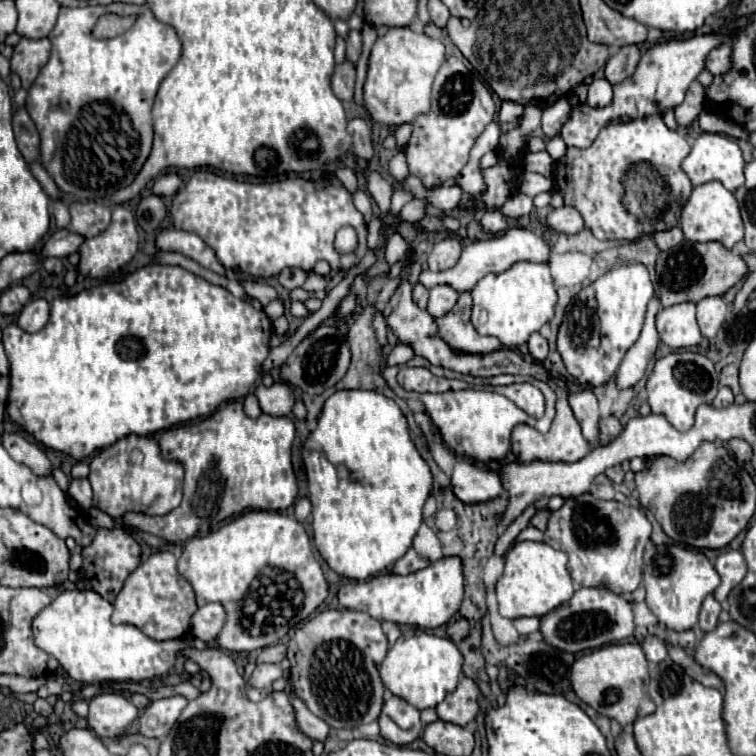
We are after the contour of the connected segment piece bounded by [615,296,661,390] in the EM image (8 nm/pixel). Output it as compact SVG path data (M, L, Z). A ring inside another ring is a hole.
M653 296L651 302L647 304L647 314L645 314L645 324L641 330L641 336L629 348L629 352L625 354L625 358L621 360L621 364L617 368L617 374L615 374L617 390L633 388L639 382L639 378L645 374L647 362L655 354L657 342L659 342L659 334L655 330L655 318L657 318L659 310L661 310L659 298Z

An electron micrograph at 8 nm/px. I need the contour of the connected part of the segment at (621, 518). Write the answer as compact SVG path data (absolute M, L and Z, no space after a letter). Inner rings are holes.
M585 496L565 498L563 506L551 512L545 530L545 544L569 556L567 568L579 586L607 586L615 594L631 594L643 576L643 550L651 536L651 524L643 510L617 500Z

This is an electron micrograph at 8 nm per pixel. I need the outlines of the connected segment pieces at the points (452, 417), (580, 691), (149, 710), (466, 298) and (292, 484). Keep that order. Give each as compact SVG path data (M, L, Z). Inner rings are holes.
M387 366L383 370L383 376L391 390L401 398L419 398L429 416L433 418L435 426L439 428L445 444L457 454L471 460L503 460L511 446L511 430L517 424L529 424L533 428L539 428L539 422L529 418L521 408L517 408L509 398L489 392L489 390L449 390L443 394L417 394L403 390L395 376L399 372L399 366Z
M609 644L593 654L581 656L571 668L571 686L579 700L595 708L599 714L615 718L621 726L633 724L637 718L655 710L647 696L647 658L639 644Z
M177 694L153 700L139 718L139 732L149 738L165 738L177 722L183 706L187 706L187 698Z
M461 292L453 310L437 318L439 336L449 342L453 350L469 354L487 354L501 348L501 342L495 336L481 336L471 324L471 294Z
M229 402L213 416L195 424L183 424L161 432L159 446L163 456L167 460L181 462L185 468L183 502L167 516L127 512L123 516L123 524L161 536L169 542L187 542L197 534L207 536L209 532L217 530L225 518L247 508L287 510L297 496L297 480L291 468L293 438L295 428L291 418L273 418L269 414L261 414L253 420L243 412L241 402ZM279 482L285 482L285 488Z

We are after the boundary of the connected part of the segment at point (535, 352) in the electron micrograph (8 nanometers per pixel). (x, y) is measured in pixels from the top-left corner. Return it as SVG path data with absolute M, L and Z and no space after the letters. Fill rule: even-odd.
M533 334L531 338L529 338L529 352L531 352L531 356L535 358L535 360L545 360L547 358L547 340L541 336L541 334Z

